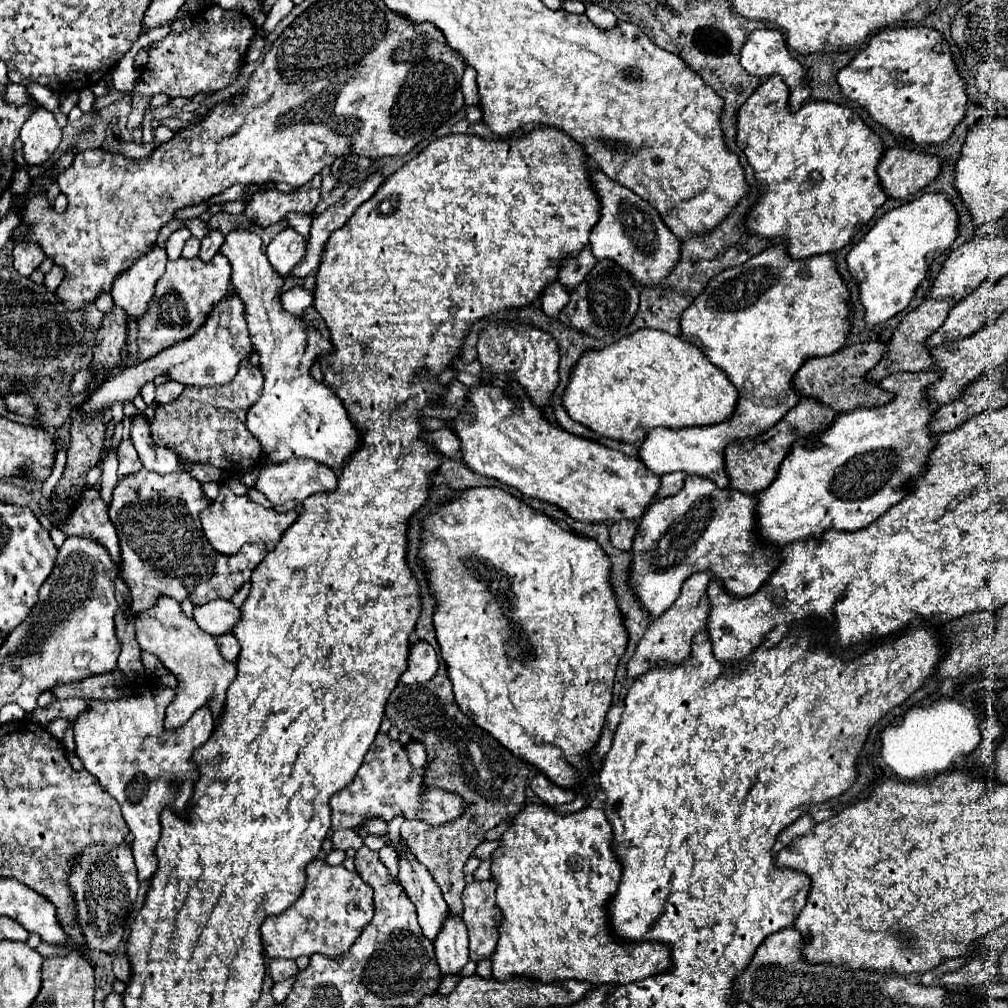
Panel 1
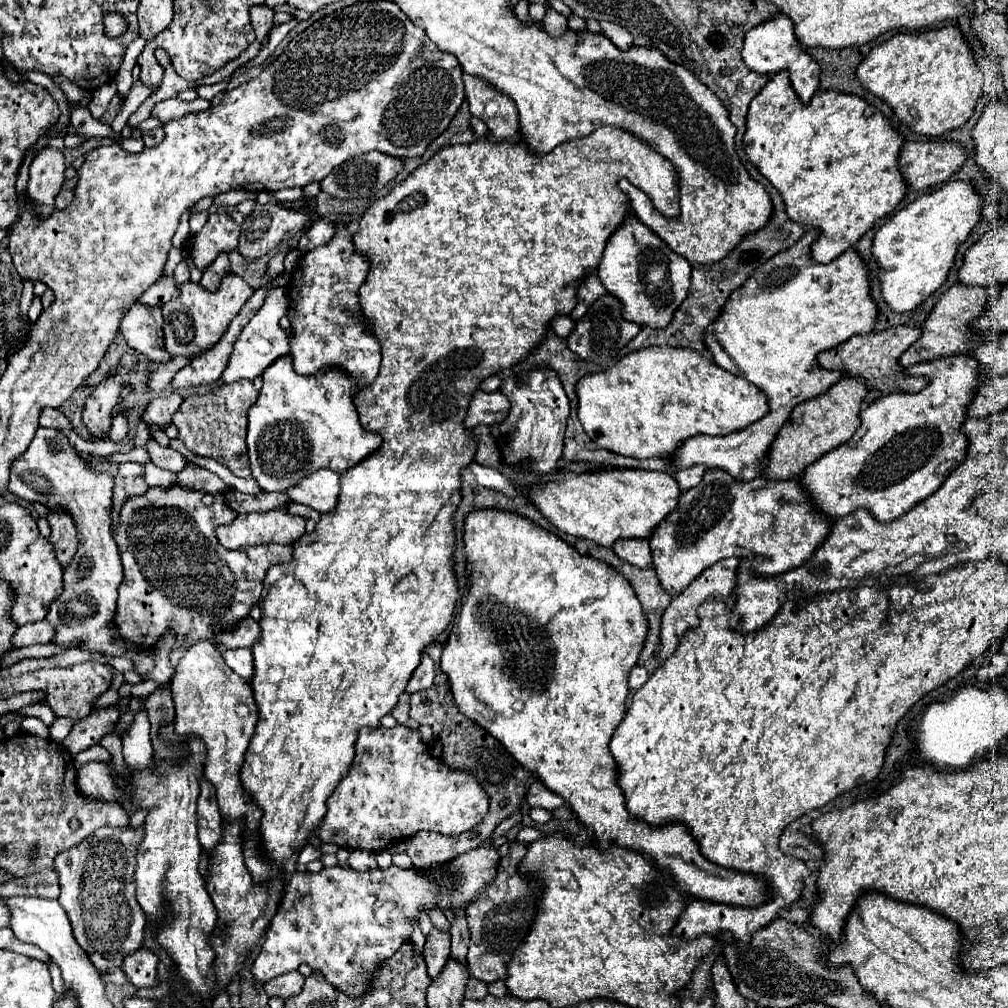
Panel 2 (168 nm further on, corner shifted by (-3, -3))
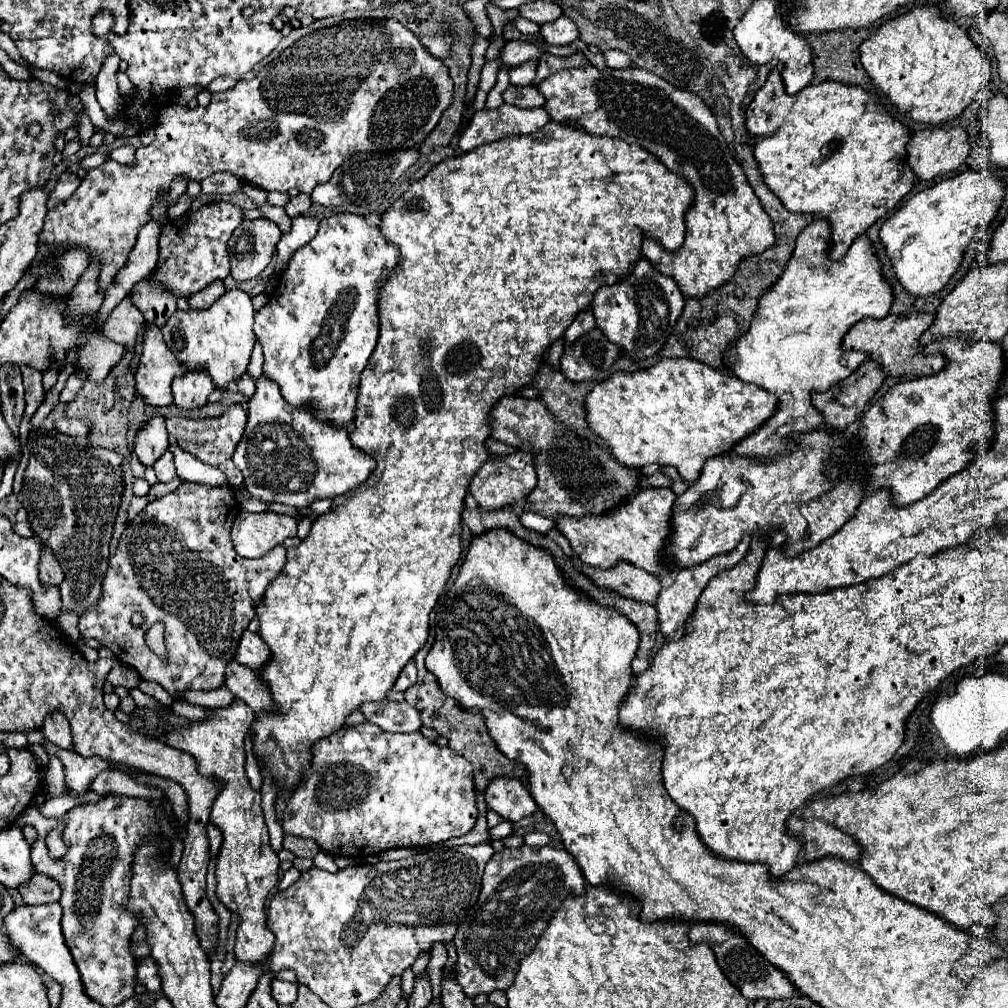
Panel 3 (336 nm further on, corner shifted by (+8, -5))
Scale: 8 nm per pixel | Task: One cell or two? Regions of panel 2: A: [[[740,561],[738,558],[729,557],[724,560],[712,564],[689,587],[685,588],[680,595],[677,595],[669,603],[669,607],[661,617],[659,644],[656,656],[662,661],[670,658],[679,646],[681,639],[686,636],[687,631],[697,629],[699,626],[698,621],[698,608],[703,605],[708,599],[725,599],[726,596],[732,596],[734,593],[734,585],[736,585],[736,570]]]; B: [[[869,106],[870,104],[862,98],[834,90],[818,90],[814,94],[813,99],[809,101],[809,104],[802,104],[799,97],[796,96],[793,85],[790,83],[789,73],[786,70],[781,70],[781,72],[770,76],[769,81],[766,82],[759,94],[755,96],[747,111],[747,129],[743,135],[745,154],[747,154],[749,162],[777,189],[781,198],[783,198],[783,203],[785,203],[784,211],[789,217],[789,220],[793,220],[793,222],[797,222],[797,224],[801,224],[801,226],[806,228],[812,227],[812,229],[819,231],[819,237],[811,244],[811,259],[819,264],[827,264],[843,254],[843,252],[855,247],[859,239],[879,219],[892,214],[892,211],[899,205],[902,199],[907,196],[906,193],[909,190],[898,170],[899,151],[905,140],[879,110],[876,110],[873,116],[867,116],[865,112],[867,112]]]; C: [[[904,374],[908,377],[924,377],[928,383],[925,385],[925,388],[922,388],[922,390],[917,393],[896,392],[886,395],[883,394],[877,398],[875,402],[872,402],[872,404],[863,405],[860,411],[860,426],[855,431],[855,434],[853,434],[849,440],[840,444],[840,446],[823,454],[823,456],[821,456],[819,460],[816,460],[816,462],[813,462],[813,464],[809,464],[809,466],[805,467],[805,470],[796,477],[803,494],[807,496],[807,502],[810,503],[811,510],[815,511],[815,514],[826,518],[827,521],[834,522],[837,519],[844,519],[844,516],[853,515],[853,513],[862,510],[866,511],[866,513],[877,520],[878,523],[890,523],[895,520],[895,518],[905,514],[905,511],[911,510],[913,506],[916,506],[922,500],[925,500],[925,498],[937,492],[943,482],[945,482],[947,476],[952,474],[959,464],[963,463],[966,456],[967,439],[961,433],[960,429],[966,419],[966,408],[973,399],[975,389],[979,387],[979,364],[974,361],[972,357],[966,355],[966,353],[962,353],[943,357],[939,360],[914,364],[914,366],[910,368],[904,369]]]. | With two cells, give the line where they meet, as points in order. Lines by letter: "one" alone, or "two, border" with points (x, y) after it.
A: one
B: one
C: one

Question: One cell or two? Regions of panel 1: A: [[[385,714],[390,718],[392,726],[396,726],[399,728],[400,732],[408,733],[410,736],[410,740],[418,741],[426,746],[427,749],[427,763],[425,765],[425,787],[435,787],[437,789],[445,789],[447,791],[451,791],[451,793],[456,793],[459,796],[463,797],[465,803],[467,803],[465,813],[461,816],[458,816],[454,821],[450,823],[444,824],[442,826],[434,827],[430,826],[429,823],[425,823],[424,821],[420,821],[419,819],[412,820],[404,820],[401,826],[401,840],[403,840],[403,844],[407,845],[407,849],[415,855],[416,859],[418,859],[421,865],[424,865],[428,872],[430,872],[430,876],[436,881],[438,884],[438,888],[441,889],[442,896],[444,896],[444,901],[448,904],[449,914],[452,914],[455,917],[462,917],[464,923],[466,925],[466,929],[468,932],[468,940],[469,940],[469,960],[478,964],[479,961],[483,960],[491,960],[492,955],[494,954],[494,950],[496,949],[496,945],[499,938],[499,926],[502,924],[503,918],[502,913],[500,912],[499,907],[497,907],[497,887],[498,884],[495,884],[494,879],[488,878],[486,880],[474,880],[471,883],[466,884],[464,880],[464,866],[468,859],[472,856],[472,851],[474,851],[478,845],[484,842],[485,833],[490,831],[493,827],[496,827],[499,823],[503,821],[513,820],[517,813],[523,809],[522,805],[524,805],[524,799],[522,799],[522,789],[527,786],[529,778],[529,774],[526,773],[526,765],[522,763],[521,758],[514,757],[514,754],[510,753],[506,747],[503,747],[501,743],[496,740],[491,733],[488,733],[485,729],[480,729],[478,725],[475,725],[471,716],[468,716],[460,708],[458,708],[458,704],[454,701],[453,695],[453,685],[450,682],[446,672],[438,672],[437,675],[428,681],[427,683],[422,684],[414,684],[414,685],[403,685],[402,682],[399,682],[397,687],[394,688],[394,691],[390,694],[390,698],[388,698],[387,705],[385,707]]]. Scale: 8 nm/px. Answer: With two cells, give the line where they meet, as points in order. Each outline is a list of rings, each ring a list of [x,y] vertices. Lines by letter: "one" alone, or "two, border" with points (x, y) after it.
A: two, border (467, 884), (460, 896), (463, 905), (462, 915)

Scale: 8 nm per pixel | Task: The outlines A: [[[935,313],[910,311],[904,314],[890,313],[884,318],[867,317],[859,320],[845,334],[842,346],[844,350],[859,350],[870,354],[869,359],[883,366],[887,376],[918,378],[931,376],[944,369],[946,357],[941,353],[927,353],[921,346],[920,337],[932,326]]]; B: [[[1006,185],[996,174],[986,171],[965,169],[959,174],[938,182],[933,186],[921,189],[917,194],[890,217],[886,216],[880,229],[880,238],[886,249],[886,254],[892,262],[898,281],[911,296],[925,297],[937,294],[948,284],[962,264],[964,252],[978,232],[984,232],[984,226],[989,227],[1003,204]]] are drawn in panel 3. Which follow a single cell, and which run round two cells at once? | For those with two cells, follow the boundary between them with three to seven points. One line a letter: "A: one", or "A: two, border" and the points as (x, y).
A: one
B: one

